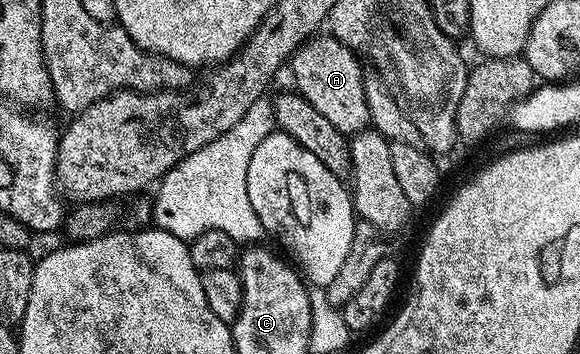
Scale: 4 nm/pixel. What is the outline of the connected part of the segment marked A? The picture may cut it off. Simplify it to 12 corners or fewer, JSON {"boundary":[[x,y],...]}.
{"boundary":[[321,33],[293,53],[293,83],[339,133],[370,126],[358,56]]}

